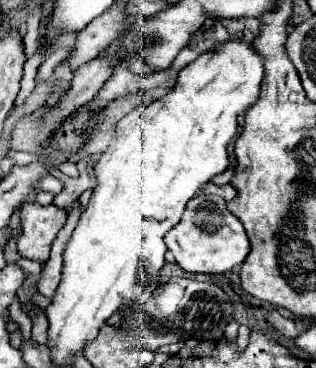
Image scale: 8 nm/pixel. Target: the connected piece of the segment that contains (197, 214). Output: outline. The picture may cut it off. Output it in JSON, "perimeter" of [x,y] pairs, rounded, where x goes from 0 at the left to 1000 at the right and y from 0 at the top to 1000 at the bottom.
{"perimeter":[[[620,530],[601,541],[576,601],[525,633],[519,655],[582,736],[652,747],[715,742],[759,720],[778,704],[791,671],[766,606],[715,568],[715,546],[690,530]]]}

